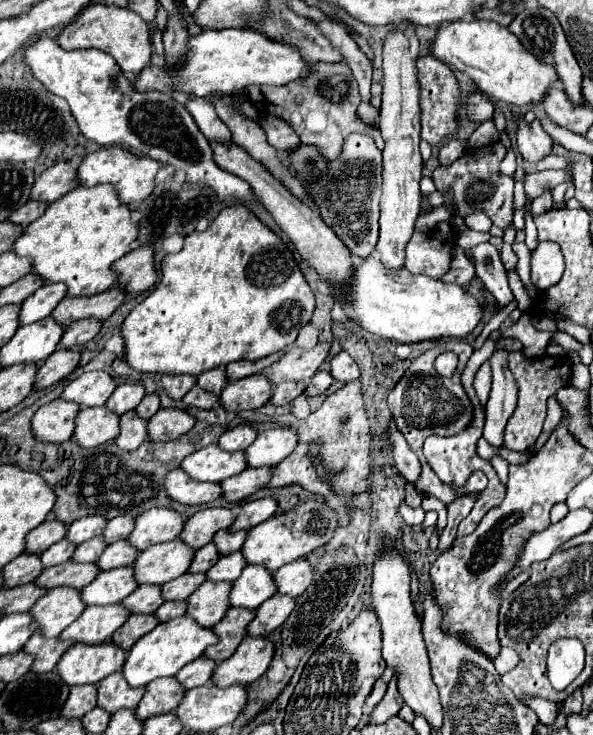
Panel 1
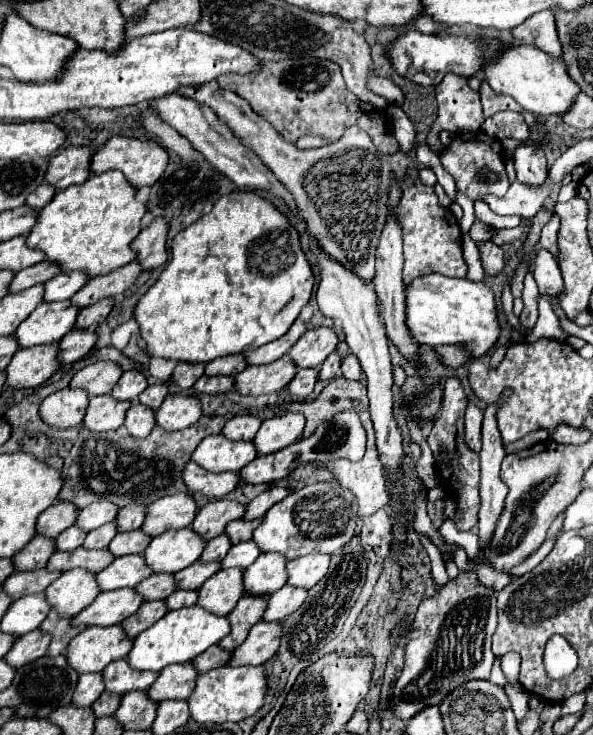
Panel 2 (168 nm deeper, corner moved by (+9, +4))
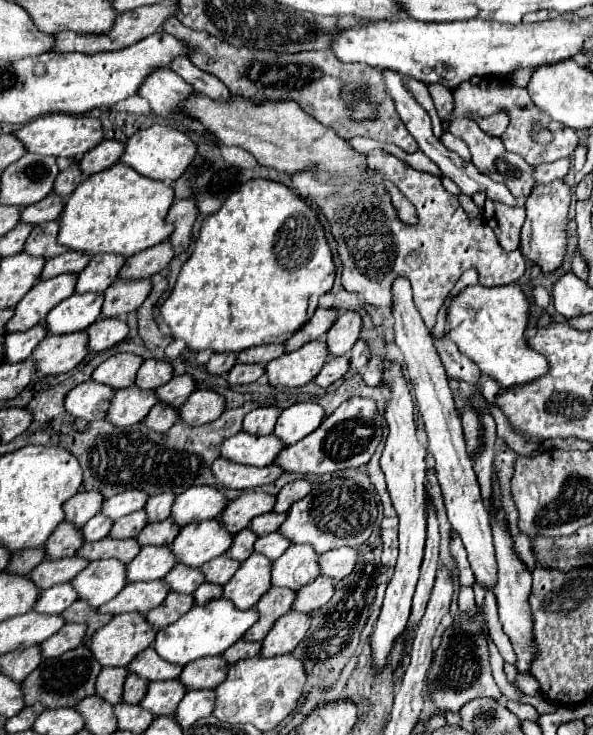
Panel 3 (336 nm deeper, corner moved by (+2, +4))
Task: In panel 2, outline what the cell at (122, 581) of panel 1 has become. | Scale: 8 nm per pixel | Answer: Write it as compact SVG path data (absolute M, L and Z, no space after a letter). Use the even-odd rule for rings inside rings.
M141 555L117 557L107 569L97 573L97 583L101 591L111 591L119 587L135 587L147 579L153 571L147 567Z

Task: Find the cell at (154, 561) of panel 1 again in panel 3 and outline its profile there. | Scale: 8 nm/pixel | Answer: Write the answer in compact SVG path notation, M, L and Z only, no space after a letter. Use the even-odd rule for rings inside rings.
M218 519L194 521L180 529L170 543L170 551L178 563L200 567L202 563L226 553L232 543L232 535L220 525Z

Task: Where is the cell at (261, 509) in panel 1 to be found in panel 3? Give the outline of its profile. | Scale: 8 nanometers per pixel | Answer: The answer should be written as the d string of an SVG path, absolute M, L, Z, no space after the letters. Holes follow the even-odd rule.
M304 479L292 481L292 483L284 485L284 487L280 489L278 497L276 497L276 505L274 505L272 511L274 511L274 513L286 513L292 503L296 503L296 501L302 499L302 497L306 497L310 491L312 491L312 485L310 485L310 481L304 481Z

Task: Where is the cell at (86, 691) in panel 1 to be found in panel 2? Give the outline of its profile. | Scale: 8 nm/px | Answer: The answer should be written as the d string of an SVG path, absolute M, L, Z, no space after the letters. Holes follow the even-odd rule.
M83 673L79 677L79 685L75 689L73 703L77 703L77 705L93 705L103 691L105 691L105 683L103 683L101 673Z

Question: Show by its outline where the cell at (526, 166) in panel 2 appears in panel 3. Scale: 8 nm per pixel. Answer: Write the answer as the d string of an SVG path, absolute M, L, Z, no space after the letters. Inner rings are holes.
M556 179L546 185L534 185L530 191L530 197L526 197L526 223L522 227L522 253L544 273L554 271L560 267L564 259L564 249L566 249L566 217L568 217L568 207L570 207L570 187L566 181Z

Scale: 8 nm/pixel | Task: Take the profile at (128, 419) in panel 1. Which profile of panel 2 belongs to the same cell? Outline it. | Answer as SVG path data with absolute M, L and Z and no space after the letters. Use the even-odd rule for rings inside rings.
M131 405L125 417L125 429L133 437L147 437L155 427L155 411L147 409L145 405Z

